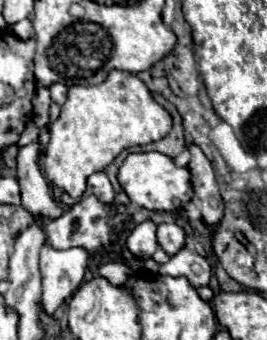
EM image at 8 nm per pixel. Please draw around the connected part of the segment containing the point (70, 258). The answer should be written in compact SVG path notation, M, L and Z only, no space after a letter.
M48 243L40 249L40 273L42 273L42 305L46 313L54 313L82 283L88 251L82 247L54 249Z

